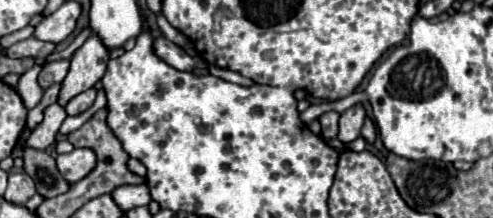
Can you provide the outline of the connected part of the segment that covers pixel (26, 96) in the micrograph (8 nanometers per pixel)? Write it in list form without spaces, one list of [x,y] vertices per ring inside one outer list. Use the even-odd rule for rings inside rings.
[[[35,64],[32,69],[28,69],[26,73],[22,73],[20,79],[18,79],[18,83],[16,83],[16,91],[18,91],[18,95],[22,97],[22,101],[24,101],[24,105],[28,109],[36,107],[40,103],[42,95],[44,95],[44,89],[38,83],[38,73],[40,73],[42,67]]]

